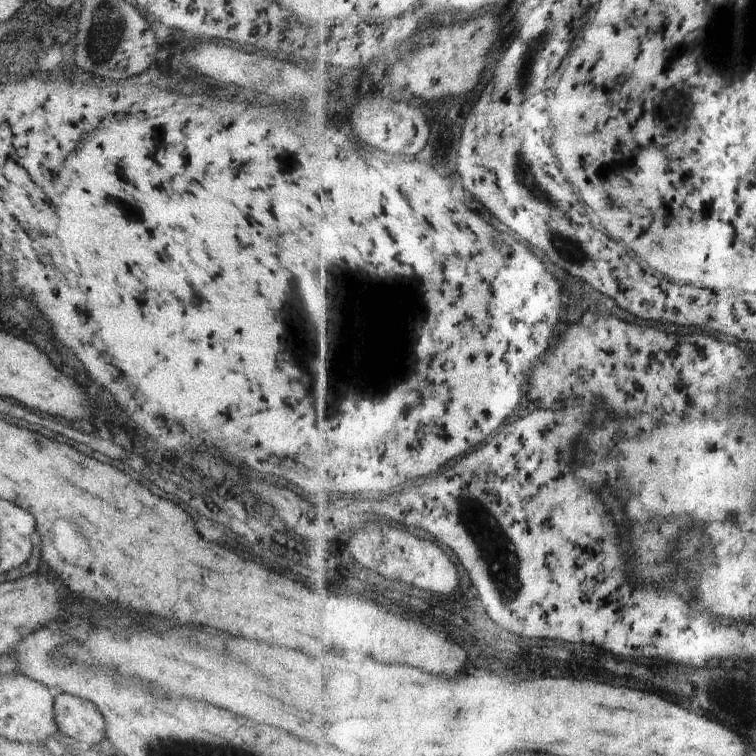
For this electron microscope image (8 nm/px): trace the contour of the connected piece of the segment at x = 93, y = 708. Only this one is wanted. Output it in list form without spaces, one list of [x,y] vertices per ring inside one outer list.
[[[60,693],[53,700],[55,721],[60,732],[72,737],[80,747],[95,748],[106,738],[105,718],[100,709],[88,699],[83,699],[68,693]]]

